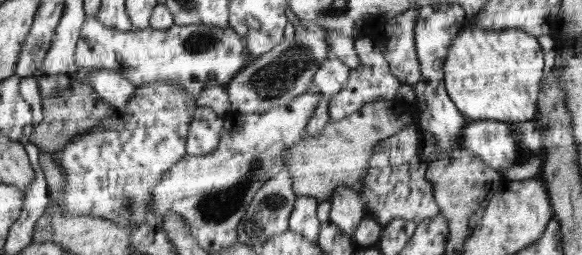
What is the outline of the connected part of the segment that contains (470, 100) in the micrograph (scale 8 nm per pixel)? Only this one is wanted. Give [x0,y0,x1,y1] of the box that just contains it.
[443,19,544,123]

